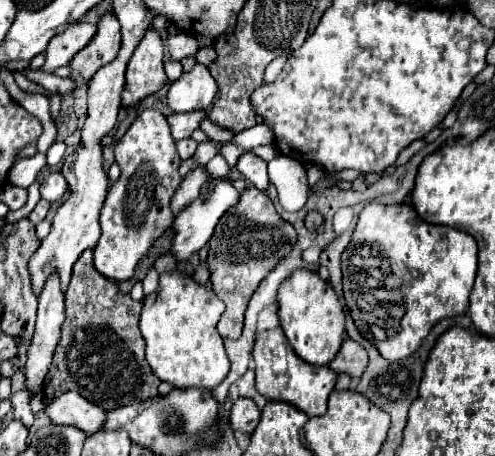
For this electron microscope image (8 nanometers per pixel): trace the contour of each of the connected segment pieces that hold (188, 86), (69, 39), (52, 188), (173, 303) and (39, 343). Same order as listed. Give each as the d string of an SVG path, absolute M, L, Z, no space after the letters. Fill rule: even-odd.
M196 64L170 84L166 102L172 112L192 112L208 108L216 96L216 82L204 64Z
M72 22L66 26L64 32L56 34L48 48L46 48L46 62L42 66L42 72L52 74L56 68L66 66L72 56L76 52L80 52L80 48L84 48L88 44L88 40L94 36L96 28L94 24L86 24L86 22Z
M50 172L44 176L44 180L40 184L40 196L48 202L56 202L62 198L66 188L68 188L68 184L66 184L64 176L60 172Z
M182 272L160 274L160 284L154 294L144 298L144 308L140 314L140 332L146 340L146 360L152 372L174 388L200 388L214 390L228 374L230 362L222 344L222 336L216 330L216 324L224 312L224 302L214 294L212 288L194 282L194 278Z
M52 272L38 296L36 332L28 348L26 384L28 384L30 394L40 390L44 382L54 348L60 340L62 324L64 324L64 292L60 290L58 274Z

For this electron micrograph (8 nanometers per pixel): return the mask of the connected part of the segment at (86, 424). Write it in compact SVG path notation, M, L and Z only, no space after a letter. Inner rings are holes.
M68 392L54 398L46 406L46 414L52 420L52 424L80 428L82 432L86 432L86 436L98 432L104 420L102 408L94 408L94 404L90 404L86 398L78 396L76 392Z

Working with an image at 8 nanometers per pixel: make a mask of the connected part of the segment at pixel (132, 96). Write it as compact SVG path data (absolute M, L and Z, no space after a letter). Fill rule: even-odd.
M154 28L146 30L146 36L134 50L126 68L126 88L122 92L122 104L134 106L146 96L158 92L166 84L164 72L164 44Z

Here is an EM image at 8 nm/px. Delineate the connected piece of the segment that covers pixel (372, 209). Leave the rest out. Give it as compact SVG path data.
M366 204L360 212L354 236L342 254L344 300L350 308L356 328L380 350L386 360L396 362L408 358L420 348L438 320L466 312L468 294L476 278L476 256L478 246L470 234L454 230L450 226L428 224L416 214L410 204Z

